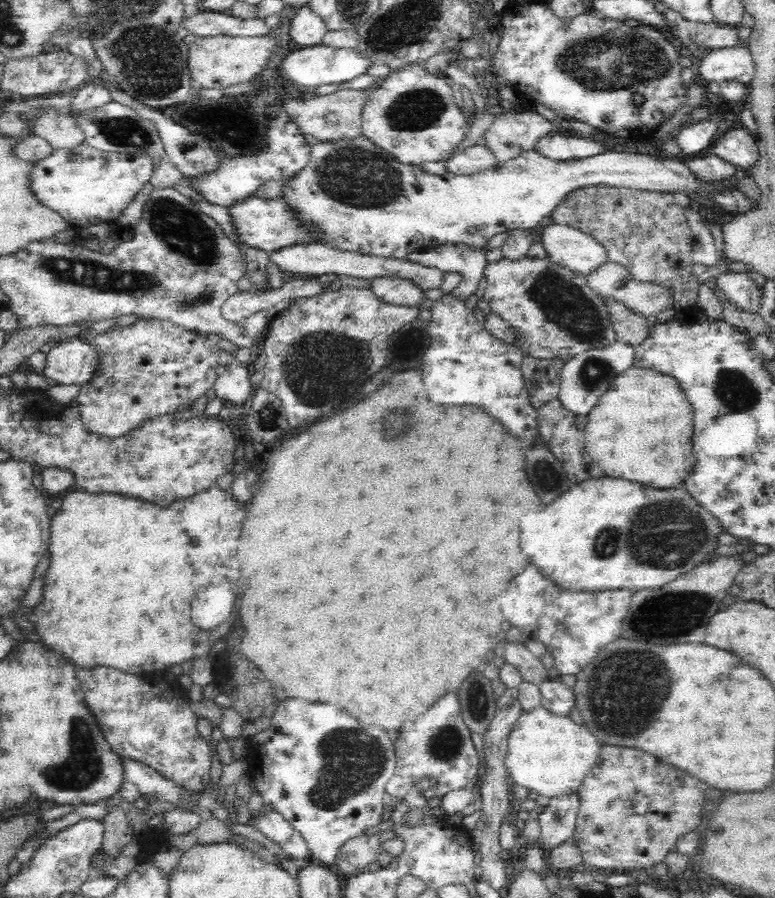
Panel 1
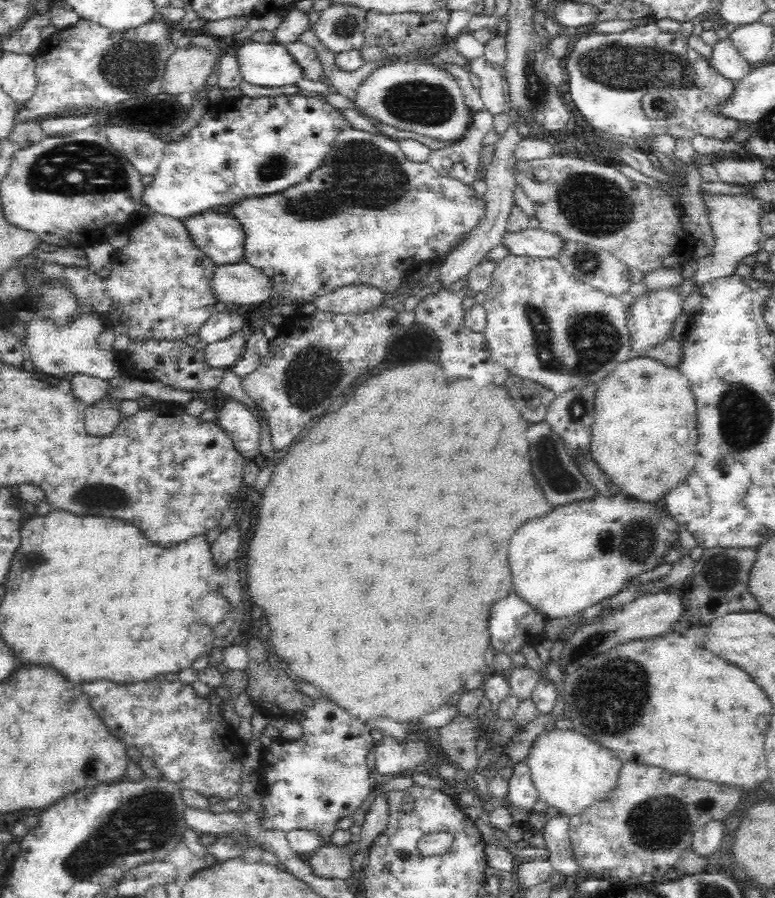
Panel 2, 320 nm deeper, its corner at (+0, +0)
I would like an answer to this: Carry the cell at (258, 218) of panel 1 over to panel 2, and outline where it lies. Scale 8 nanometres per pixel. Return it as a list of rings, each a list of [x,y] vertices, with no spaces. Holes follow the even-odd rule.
[[[225,209],[206,211],[183,219],[196,245],[216,265],[245,263],[244,225]]]

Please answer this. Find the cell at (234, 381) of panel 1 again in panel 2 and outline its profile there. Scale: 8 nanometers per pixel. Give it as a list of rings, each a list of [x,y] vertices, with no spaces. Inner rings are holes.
[[[229,397],[217,416],[219,425],[232,439],[235,449],[247,459],[260,454],[260,422],[256,414],[246,404]]]

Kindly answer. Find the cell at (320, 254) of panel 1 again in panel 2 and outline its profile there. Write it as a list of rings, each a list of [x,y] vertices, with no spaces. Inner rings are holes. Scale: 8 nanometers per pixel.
[[[252,264],[218,265],[213,288],[219,302],[240,305],[245,310],[251,306],[271,303],[274,280]]]

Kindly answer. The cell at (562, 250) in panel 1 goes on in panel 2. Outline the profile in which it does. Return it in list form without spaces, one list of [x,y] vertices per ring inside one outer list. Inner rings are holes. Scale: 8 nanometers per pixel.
[[[526,228],[516,232],[506,232],[502,243],[508,252],[532,258],[559,258],[566,241],[556,232],[542,228]]]

